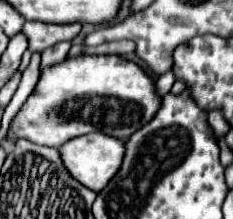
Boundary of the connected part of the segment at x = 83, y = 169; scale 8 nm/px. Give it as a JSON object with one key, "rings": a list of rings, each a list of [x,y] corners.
{"rings":[[[89,133],[89,135],[75,137],[73,141],[67,141],[57,151],[61,153],[61,161],[65,161],[65,169],[69,169],[69,175],[73,179],[81,181],[81,185],[99,193],[99,189],[103,189],[109,183],[109,179],[119,171],[123,153],[125,153],[125,145],[123,145],[123,141],[103,135],[103,133]]]}

